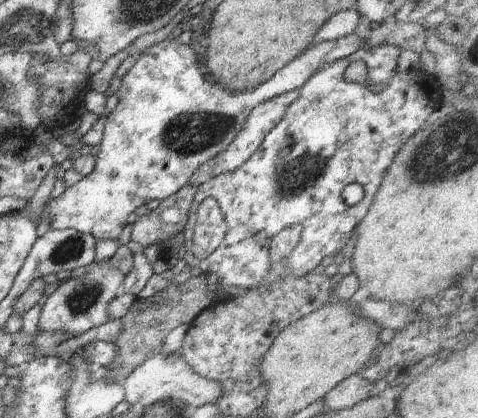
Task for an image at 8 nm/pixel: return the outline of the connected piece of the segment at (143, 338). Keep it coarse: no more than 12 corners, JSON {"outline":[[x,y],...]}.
{"outline":[[204,274],[137,298],[118,319],[107,383],[160,354],[209,305]]}

